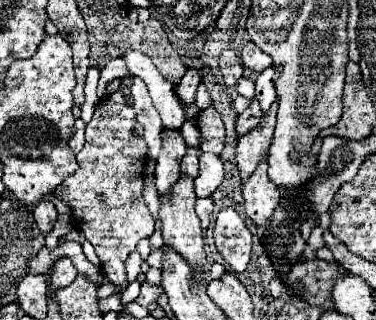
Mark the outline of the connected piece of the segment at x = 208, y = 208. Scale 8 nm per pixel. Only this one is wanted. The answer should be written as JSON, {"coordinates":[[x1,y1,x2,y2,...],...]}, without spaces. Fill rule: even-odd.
{"coordinates":[[210,197,208,199,198,199,196,201,196,213,202,221,202,227,206,229,208,223,210,223,210,213,212,213,212,199]]}

